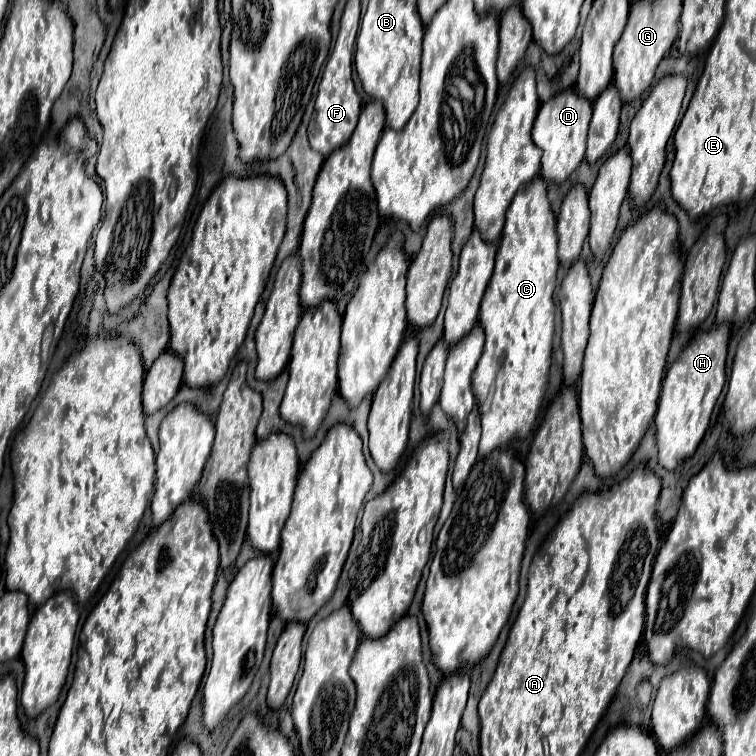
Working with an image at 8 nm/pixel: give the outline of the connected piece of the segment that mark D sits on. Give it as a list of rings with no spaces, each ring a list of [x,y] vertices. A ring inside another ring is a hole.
[[[565,90],[563,94],[557,94],[549,102],[541,104],[541,110],[533,126],[533,140],[543,150],[541,158],[543,180],[551,184],[563,184],[581,164],[581,160],[585,158],[589,120],[591,120],[591,102],[579,96],[577,90]]]

